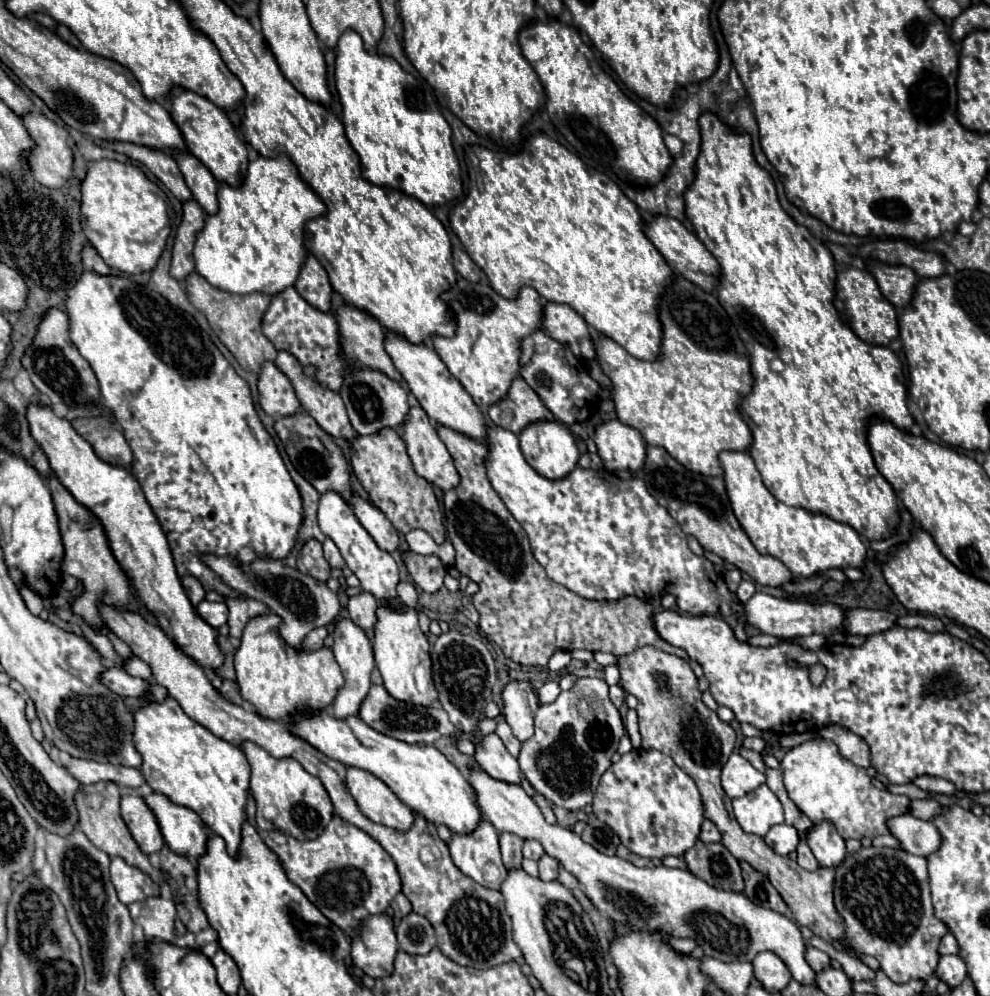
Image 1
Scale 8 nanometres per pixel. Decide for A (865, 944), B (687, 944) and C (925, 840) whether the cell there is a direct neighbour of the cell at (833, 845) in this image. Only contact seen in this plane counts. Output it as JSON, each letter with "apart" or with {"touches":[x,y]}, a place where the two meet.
{"A":{"touches":[842,860]},"B":"apart","C":"apart"}

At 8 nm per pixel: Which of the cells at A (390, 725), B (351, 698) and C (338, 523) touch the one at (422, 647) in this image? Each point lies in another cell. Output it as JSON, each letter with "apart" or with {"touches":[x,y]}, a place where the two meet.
{"A":{"touches":[404,700]},"B":{"touches":[373,652]},"C":{"touches":[398,599]}}

